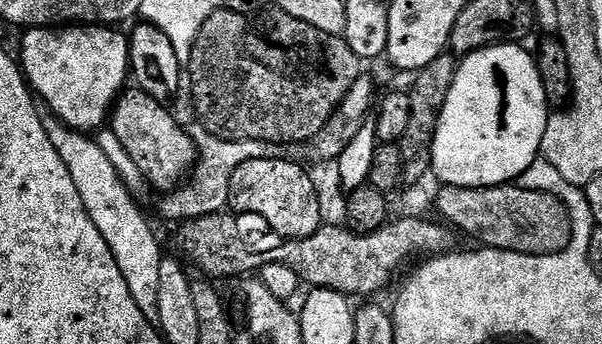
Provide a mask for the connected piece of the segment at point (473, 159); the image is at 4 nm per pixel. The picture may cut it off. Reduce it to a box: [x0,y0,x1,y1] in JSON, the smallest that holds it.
[433,41,551,187]

